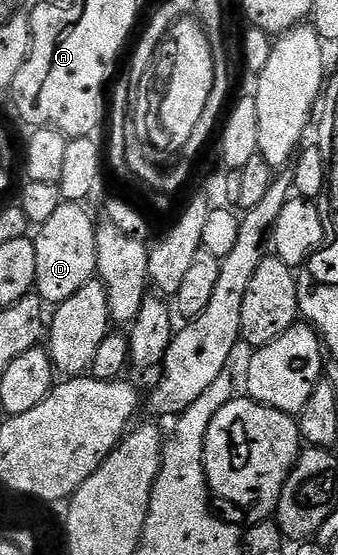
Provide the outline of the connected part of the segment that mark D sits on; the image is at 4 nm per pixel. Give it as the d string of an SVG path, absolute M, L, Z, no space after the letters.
M64 202L53 212L53 217L38 227L33 241L37 248L37 276L34 293L44 303L58 304L69 300L77 288L92 281L97 274L97 229L96 219L87 215L86 205L77 202Z

